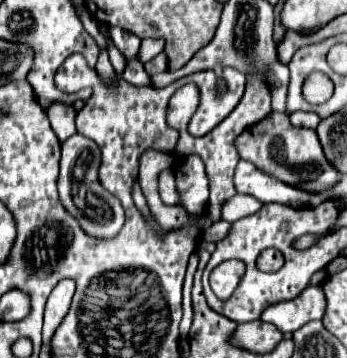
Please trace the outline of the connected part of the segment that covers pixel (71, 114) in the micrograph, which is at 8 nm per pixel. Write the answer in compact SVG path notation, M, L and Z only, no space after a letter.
M53 103L47 109L47 115L49 115L51 127L59 139L69 139L71 135L75 135L75 131L77 131L77 127L75 127L77 111L75 109L71 109L69 105L63 105L63 103Z

